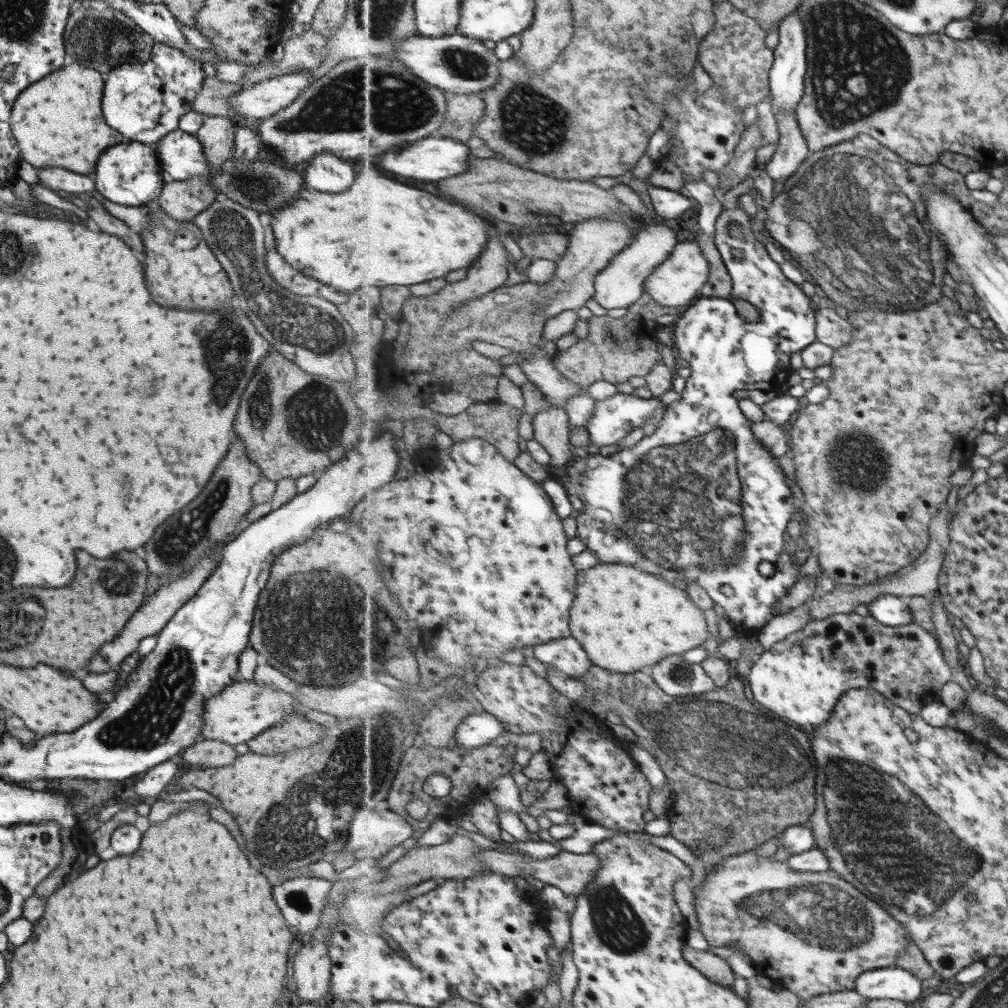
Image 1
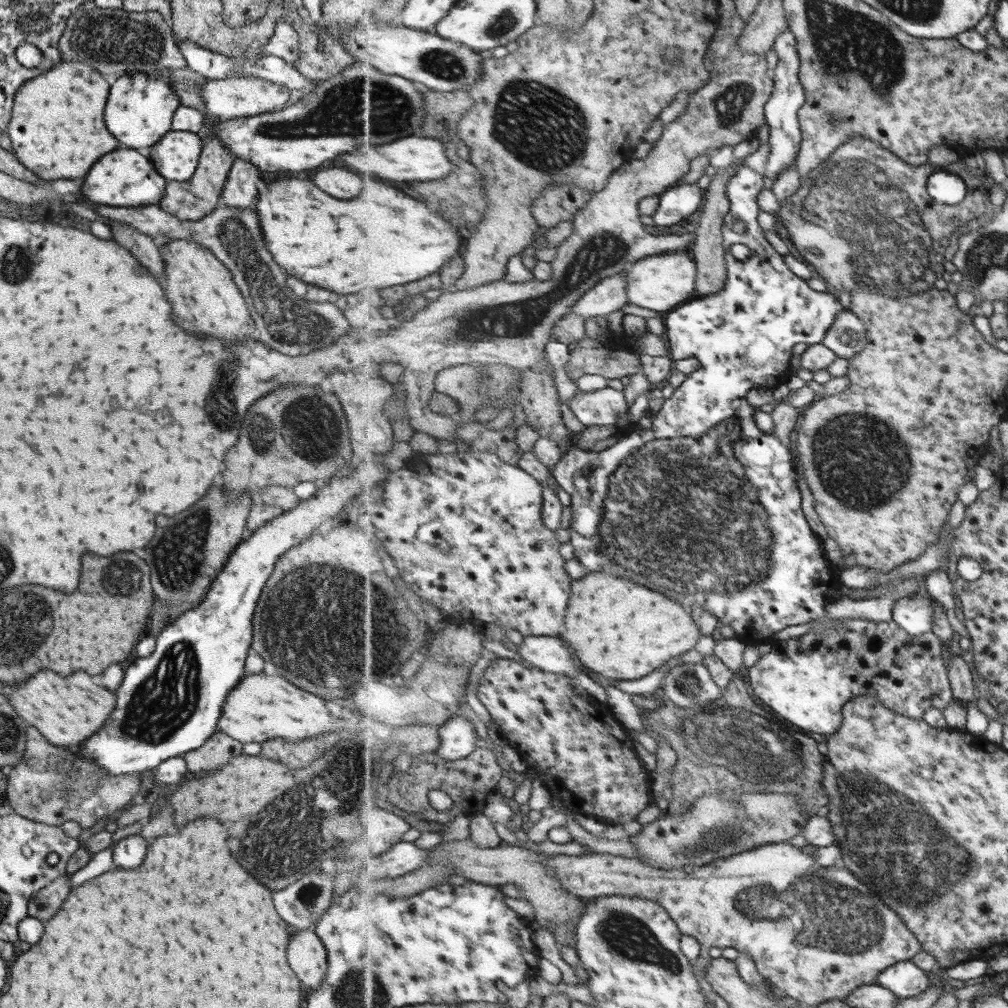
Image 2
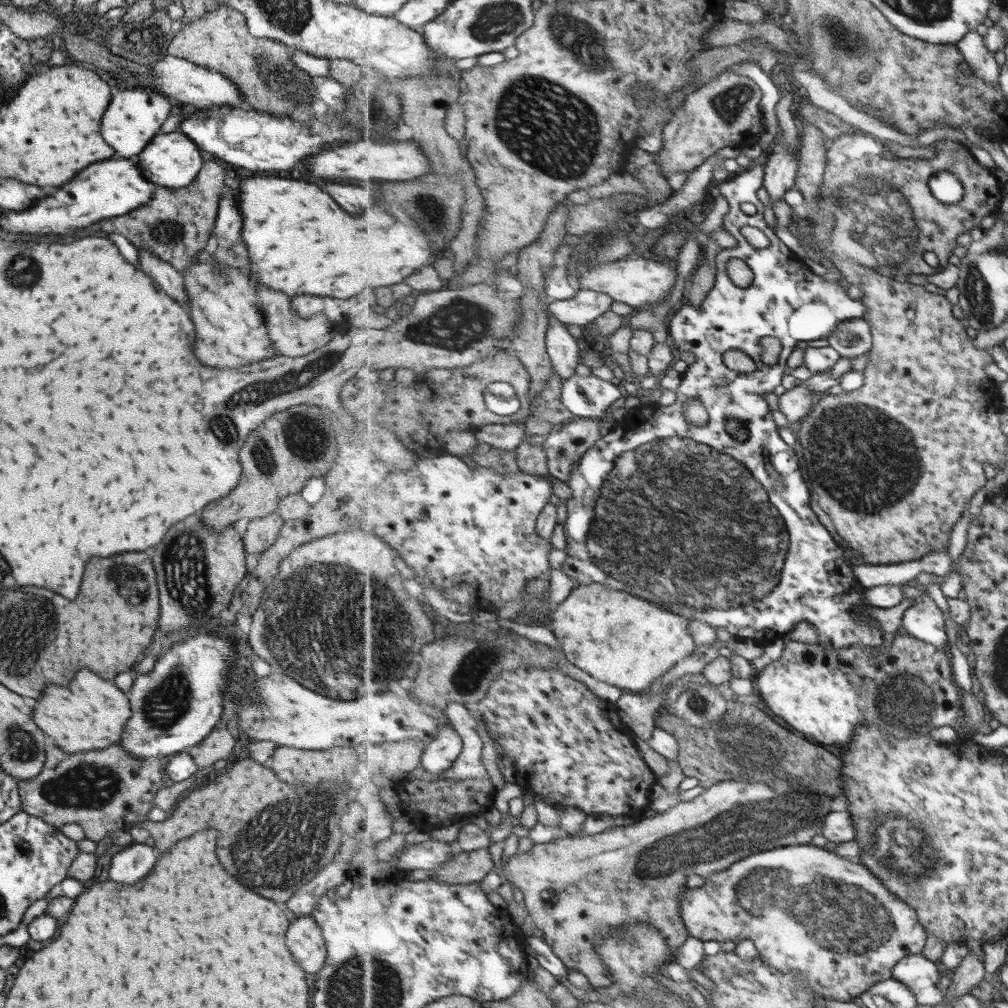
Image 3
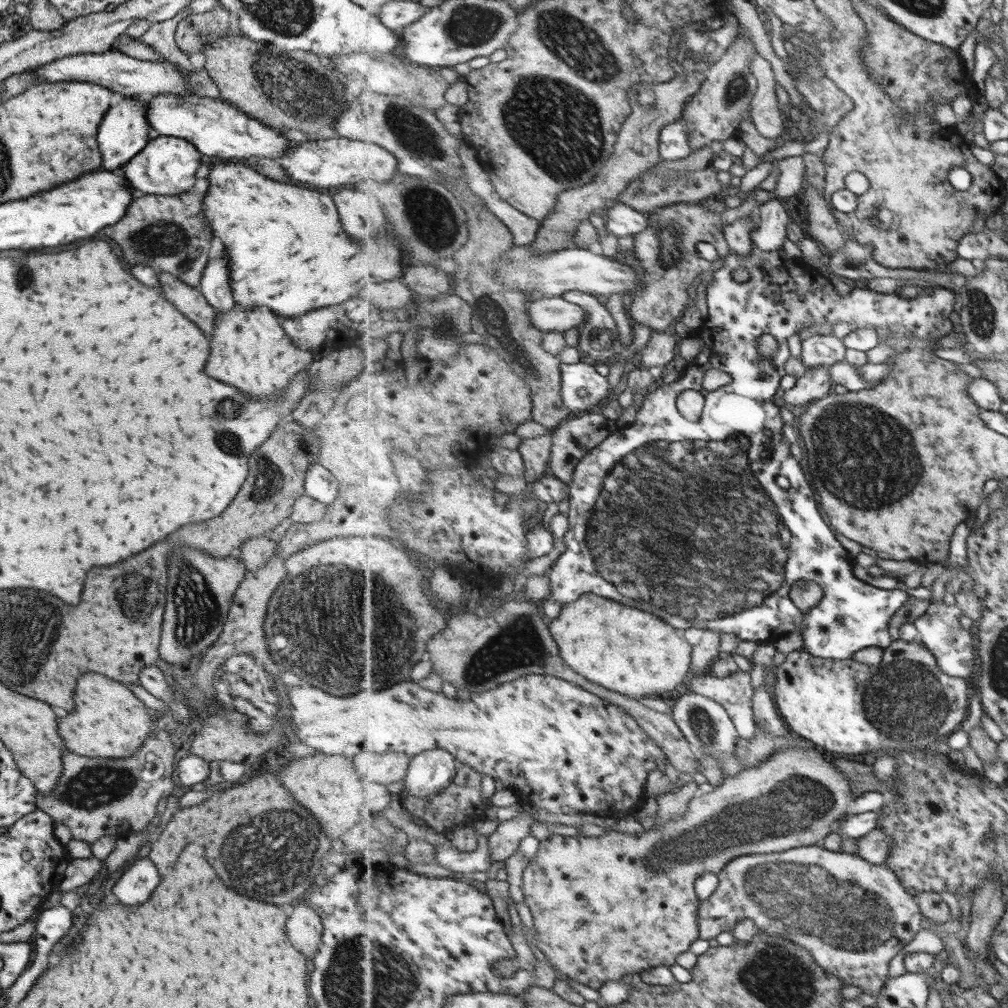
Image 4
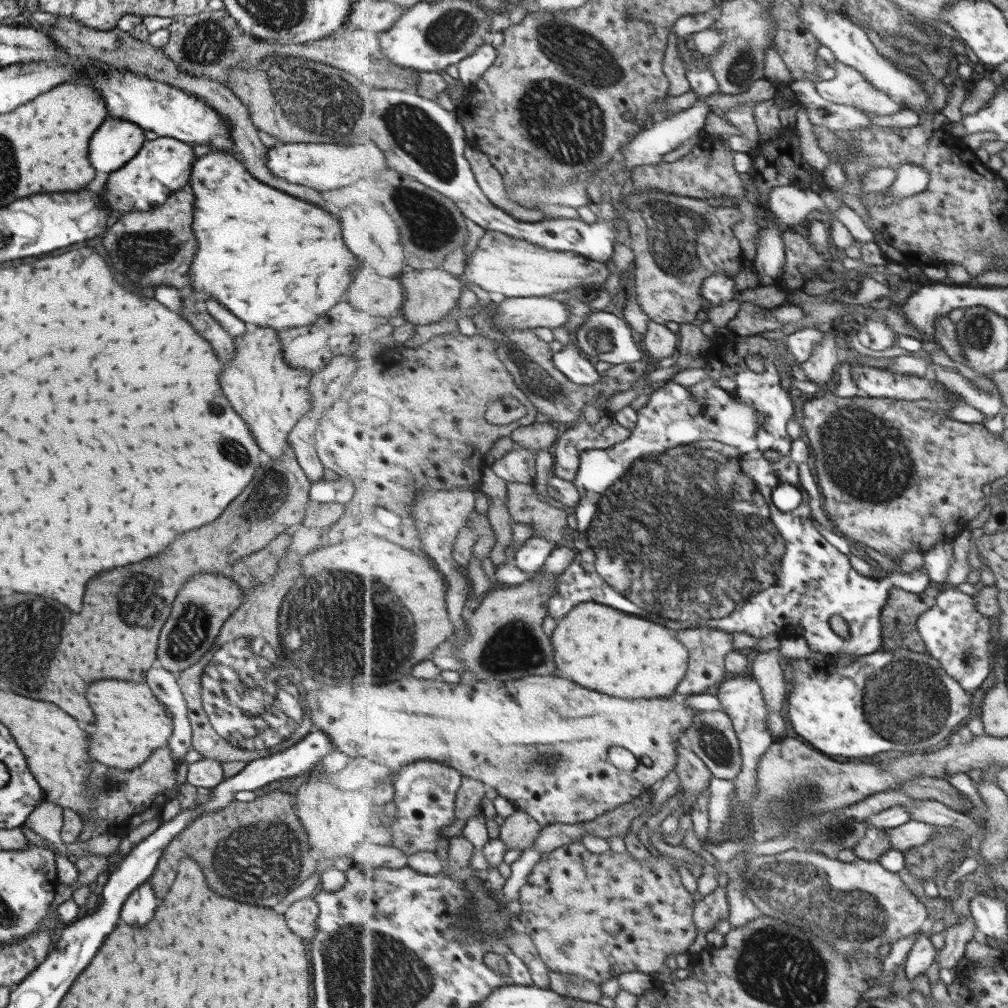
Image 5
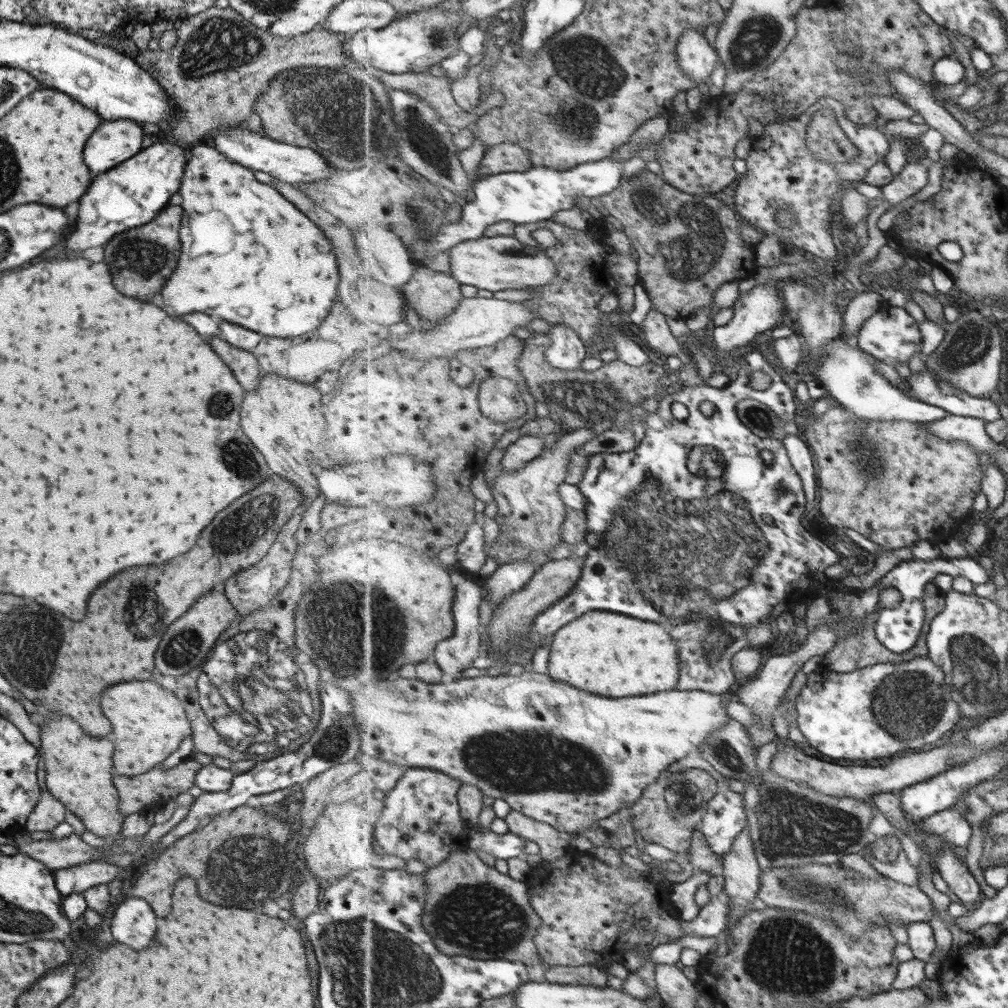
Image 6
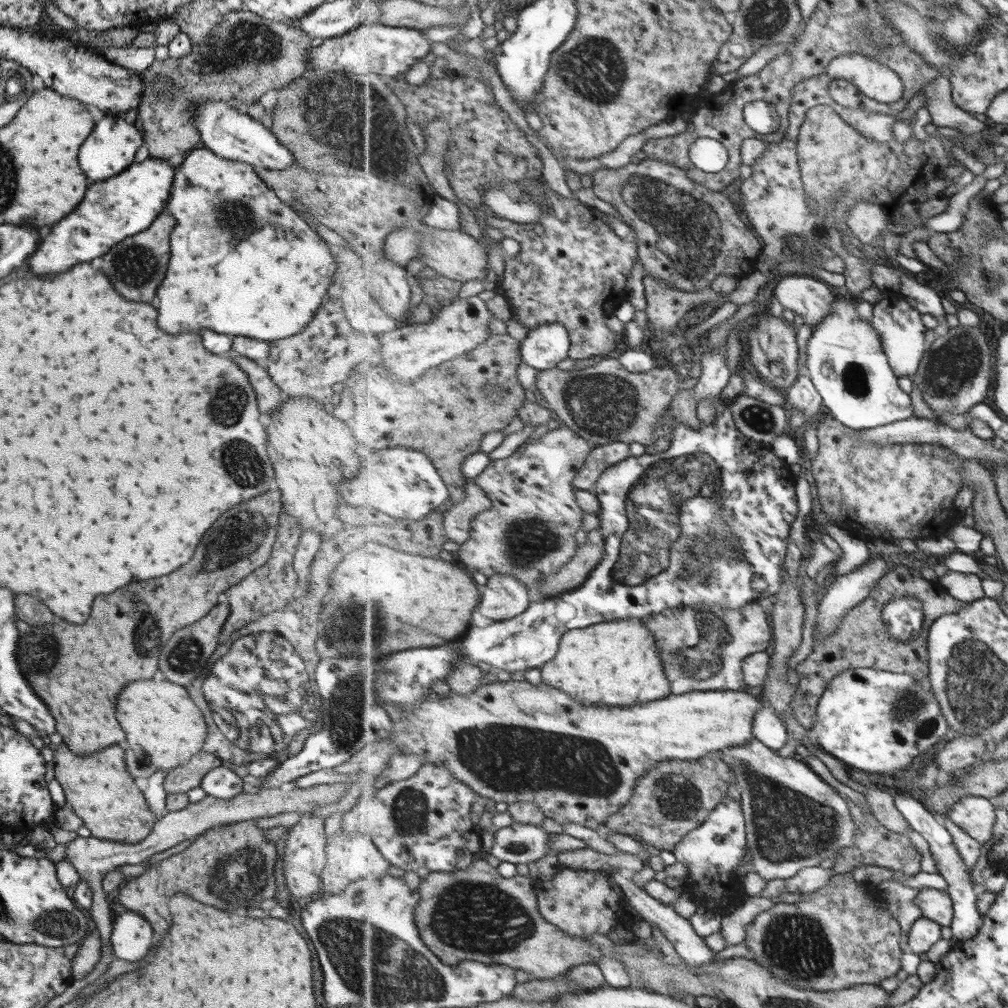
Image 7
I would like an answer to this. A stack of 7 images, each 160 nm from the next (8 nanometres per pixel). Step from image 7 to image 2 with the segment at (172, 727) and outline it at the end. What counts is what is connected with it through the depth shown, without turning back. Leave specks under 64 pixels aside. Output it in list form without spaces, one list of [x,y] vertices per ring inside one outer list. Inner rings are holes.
[[[40,670],[36,676],[16,686],[2,685],[6,687],[7,699],[18,716],[22,717],[28,725],[35,726],[48,742],[59,747],[74,748],[90,735],[95,735],[116,708],[115,693],[110,693],[102,686],[96,686],[86,672],[74,672],[70,676],[60,676],[52,670]]]

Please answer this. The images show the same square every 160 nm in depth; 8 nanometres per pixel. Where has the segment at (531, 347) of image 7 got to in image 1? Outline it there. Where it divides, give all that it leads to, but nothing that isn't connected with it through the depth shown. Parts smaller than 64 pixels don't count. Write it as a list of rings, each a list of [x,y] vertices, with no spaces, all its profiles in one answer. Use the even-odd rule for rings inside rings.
[[[617,393],[616,395],[599,401],[595,410],[594,418],[589,424],[591,438],[595,444],[599,445],[604,451],[618,449],[624,439],[630,436],[637,428],[644,428],[651,420],[656,426],[660,426],[669,404],[662,402],[660,397],[651,399],[640,398],[634,394]]]

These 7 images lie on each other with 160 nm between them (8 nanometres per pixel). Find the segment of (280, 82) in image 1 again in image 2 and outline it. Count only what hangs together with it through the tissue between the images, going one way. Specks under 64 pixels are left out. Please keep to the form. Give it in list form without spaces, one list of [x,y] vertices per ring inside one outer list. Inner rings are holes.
[[[231,76],[222,80],[207,78],[203,84],[203,99],[206,105],[206,114],[218,116],[222,122],[226,122],[233,118],[278,112],[286,106],[286,102],[290,98],[290,91],[287,86],[256,77]]]

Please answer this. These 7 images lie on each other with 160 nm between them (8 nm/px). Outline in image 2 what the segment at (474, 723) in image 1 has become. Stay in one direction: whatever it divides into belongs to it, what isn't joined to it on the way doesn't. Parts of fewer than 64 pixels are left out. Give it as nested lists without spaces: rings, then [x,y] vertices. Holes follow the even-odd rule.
[[[465,714],[451,719],[441,727],[442,746],[437,750],[443,759],[467,759],[478,749],[478,728]]]

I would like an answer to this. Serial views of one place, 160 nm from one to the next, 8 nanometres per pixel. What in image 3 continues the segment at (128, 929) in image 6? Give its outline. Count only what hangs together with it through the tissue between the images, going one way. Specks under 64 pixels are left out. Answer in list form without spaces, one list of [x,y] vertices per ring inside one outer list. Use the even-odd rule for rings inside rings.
[[[133,842],[112,856],[110,860],[110,878],[126,884],[134,884],[152,870],[156,854],[151,843]]]

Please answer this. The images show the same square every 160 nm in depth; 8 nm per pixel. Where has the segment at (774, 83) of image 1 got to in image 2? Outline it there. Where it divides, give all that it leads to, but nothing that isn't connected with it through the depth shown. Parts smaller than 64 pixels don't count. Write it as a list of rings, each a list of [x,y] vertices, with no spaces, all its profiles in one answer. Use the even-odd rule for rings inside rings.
[[[784,31],[778,37],[775,49],[779,52],[780,62],[775,70],[775,89],[770,102],[766,105],[766,120],[770,124],[770,140],[773,146],[766,176],[777,181],[780,174],[784,174],[790,165],[799,162],[799,154],[803,145],[800,113],[802,107],[807,103],[807,90],[800,78],[802,59],[799,53],[799,40],[794,31]]]

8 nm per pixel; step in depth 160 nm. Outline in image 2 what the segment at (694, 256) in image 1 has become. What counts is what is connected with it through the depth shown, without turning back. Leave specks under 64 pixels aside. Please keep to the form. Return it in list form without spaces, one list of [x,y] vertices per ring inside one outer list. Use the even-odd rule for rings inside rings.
[[[664,253],[646,257],[625,271],[629,274],[630,304],[667,315],[694,298],[699,279],[699,266],[688,254]]]

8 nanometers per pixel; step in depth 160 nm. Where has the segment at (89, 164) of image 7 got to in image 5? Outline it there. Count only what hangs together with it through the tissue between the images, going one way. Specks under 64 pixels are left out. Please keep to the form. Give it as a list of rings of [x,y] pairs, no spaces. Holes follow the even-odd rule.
[[[110,115],[90,140],[90,162],[98,172],[110,174],[126,165],[145,143],[144,129]]]

